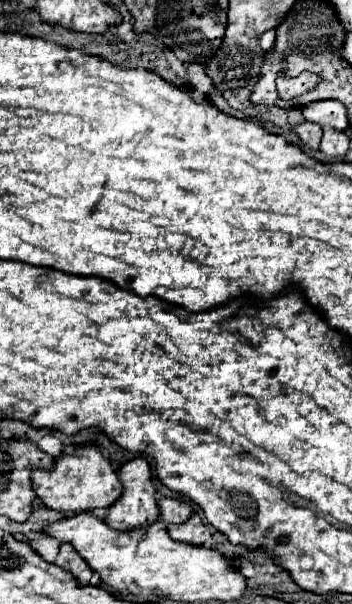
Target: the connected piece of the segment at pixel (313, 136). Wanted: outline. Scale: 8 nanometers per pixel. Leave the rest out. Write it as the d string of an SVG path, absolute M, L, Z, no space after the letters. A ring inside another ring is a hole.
M304 121L304 123L300 123L300 125L296 127L296 133L300 135L302 143L306 143L310 149L318 149L320 139L322 139L322 129L316 127L316 123Z

